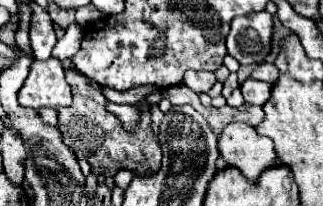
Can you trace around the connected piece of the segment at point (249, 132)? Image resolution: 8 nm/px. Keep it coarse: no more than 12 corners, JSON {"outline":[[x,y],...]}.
{"outline":[[246,123],[218,137],[220,157],[250,181],[276,163],[272,139]]}

